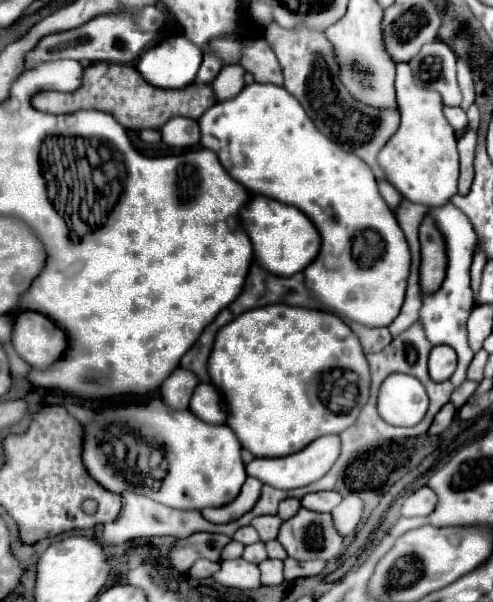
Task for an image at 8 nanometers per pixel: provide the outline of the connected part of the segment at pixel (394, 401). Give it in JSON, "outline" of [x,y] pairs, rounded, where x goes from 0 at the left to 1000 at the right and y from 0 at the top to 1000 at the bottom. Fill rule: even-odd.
{"outline":[[[789,623],[769,646],[769,689],[809,709],[846,706],[870,676],[870,659],[858,636],[834,623]]]}

